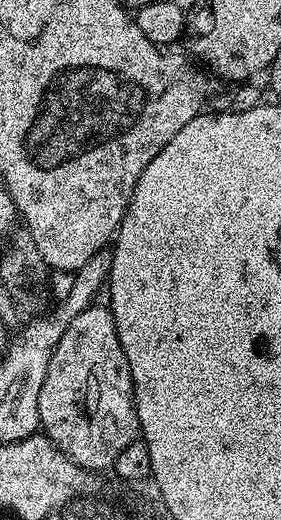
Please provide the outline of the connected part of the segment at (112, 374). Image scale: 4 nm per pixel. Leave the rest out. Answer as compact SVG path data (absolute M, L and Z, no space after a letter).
M107 306L86 308L63 333L38 393L38 413L43 434L85 471L104 473L115 468L118 453L137 442L140 422L130 365Z

